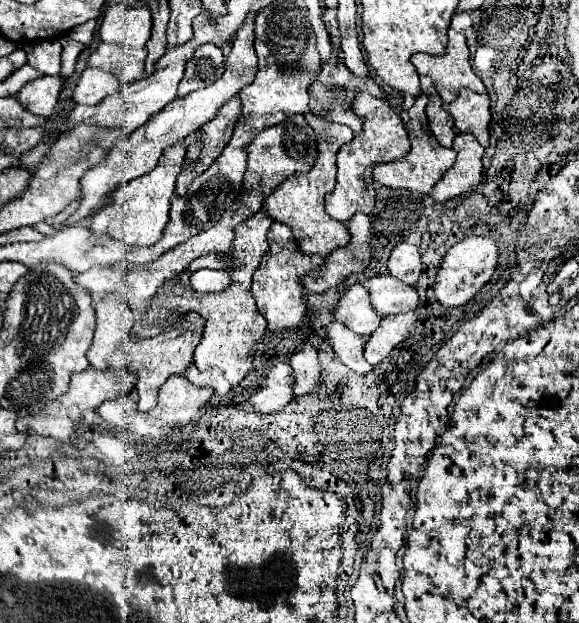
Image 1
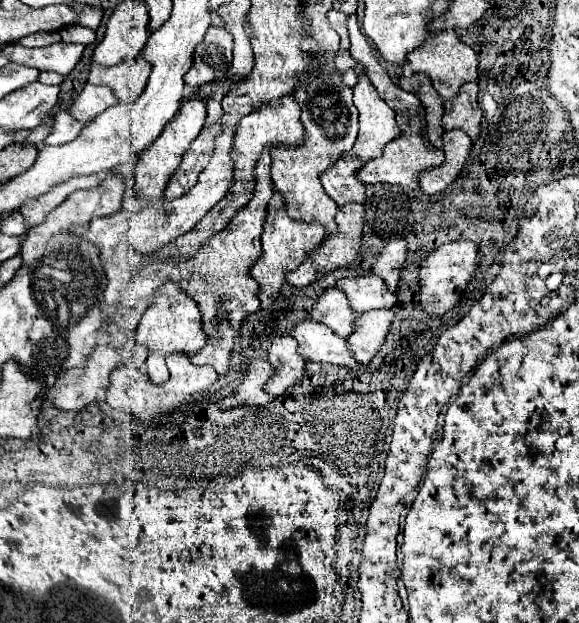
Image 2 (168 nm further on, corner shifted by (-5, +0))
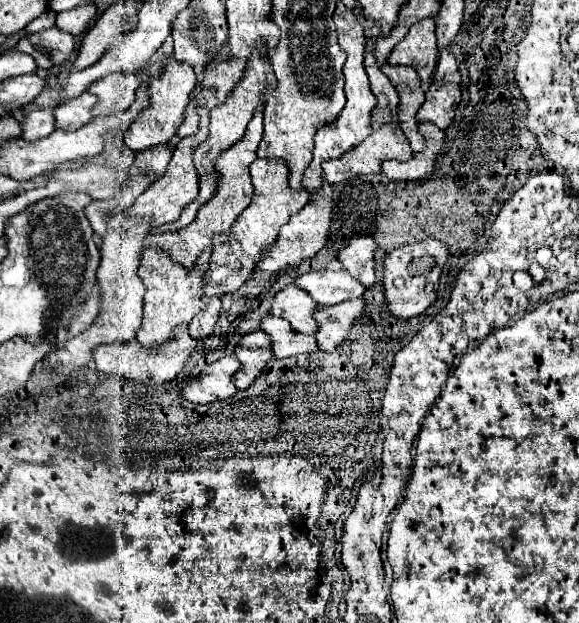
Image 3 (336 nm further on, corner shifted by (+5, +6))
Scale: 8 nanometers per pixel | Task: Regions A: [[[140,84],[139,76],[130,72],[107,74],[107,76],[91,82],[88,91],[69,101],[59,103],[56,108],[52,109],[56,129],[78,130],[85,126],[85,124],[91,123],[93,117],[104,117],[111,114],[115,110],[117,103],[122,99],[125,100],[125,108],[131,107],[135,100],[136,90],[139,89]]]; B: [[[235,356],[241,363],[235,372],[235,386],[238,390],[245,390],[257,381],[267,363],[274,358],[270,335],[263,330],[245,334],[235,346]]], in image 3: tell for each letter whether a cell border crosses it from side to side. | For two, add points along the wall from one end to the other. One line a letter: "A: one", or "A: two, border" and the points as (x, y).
A: two, border (88, 91), (97, 99), (91, 111), (93, 116)
B: one

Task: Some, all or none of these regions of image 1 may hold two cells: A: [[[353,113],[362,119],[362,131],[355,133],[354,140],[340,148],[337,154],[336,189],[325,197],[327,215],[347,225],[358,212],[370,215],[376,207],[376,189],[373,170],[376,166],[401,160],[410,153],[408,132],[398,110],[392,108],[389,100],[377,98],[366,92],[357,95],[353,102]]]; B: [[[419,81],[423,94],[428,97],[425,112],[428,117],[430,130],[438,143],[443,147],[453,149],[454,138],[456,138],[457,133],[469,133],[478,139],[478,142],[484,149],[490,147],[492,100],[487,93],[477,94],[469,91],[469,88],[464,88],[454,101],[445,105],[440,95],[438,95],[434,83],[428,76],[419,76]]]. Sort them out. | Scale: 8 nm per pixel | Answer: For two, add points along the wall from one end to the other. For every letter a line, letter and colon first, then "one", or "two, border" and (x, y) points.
A: one
B: two, border (446, 105), (446, 110), (451, 116), (453, 127), (457, 132)

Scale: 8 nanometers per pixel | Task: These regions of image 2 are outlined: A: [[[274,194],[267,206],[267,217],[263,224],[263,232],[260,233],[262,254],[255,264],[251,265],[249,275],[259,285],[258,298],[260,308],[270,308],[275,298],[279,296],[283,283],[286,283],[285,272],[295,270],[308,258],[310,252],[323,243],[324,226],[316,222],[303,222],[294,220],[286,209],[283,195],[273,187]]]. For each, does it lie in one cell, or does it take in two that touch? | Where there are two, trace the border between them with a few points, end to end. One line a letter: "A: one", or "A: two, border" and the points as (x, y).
A: one

